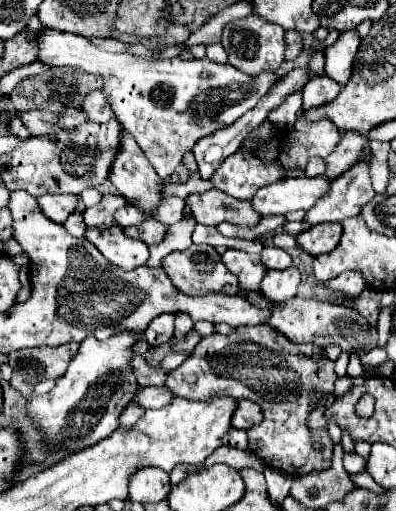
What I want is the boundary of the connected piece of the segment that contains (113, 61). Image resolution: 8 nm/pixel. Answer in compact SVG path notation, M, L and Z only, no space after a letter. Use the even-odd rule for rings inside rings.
M39 29L33 31L37 39L37 61L49 67L79 67L87 73L103 75L105 79L105 93L109 95L109 103L113 107L113 115L121 119L121 125L127 133L133 135L137 145L143 149L151 165L155 167L157 175L161 179L169 179L175 169L181 163L181 157L187 149L193 149L193 145L205 137L211 135L217 129L223 129L237 121L241 115L245 115L249 109L257 105L261 97L269 93L273 85L281 79L273 71L263 71L259 75L247 75L239 69L235 69L229 63L215 63L205 59L143 59L131 53L107 53L101 51L97 45L93 45L89 39L73 33L63 33L55 29Z

